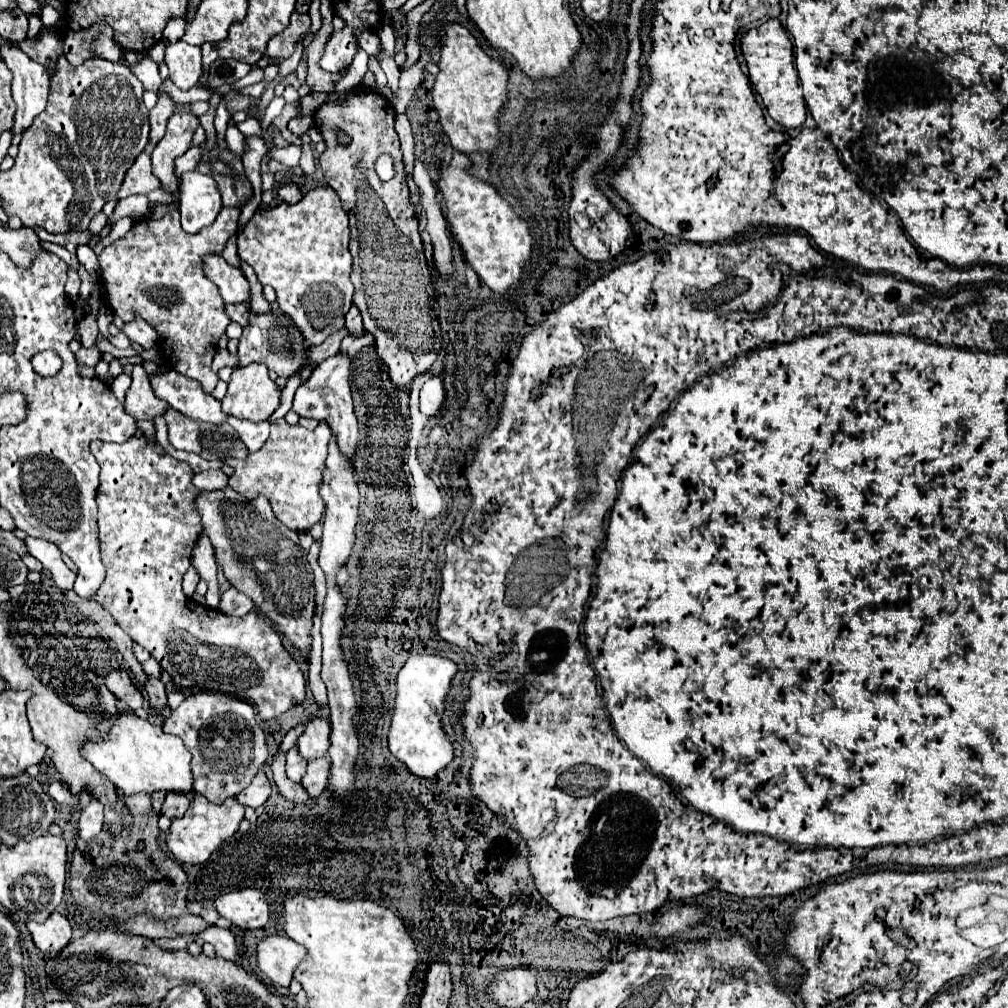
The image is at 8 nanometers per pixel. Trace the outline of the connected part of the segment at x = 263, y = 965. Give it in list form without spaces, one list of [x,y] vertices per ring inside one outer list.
[[[269,935],[255,947],[259,969],[279,987],[289,987],[295,967],[303,961],[305,947],[283,935]]]

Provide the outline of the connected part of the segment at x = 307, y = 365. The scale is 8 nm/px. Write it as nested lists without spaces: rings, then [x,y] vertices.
[[[275,307],[267,313],[253,313],[249,309],[249,325],[243,327],[237,357],[241,361],[241,367],[261,361],[263,365],[267,365],[269,371],[275,371],[277,377],[289,379],[293,375],[299,375],[301,385],[309,379],[311,371],[315,369],[315,363],[309,361],[309,345],[303,339],[301,331],[295,327],[295,323],[291,323],[291,319],[287,319],[287,315],[283,315]]]

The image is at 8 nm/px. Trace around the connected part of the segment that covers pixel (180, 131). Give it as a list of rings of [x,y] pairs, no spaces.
[[[181,113],[171,115],[165,137],[157,143],[157,147],[151,153],[153,173],[161,181],[161,189],[167,193],[173,193],[175,185],[179,183],[179,179],[175,177],[173,161],[191,147],[195,129],[197,125],[181,125]]]

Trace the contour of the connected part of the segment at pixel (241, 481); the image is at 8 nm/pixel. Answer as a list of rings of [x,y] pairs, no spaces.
[[[277,419],[271,423],[271,435],[259,451],[249,453],[247,459],[227,461],[235,469],[229,485],[245,499],[255,499],[259,495],[267,497],[275,517],[291,531],[309,531],[315,523],[319,523],[325,509],[319,495],[319,483],[327,459],[329,439],[331,429],[327,423],[319,423],[317,429],[307,431],[301,425],[289,425],[285,419]]]

